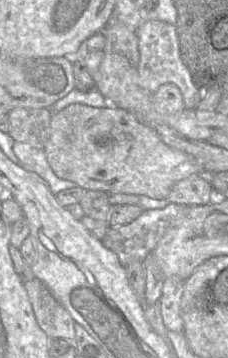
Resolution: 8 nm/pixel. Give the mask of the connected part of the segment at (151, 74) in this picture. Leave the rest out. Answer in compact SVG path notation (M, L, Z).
M144 20L135 32L138 37L140 55L138 64L139 86L154 94L162 85L174 84L181 91L185 109L194 110L197 108L203 90L195 86L188 68L181 59L176 27L160 20Z

